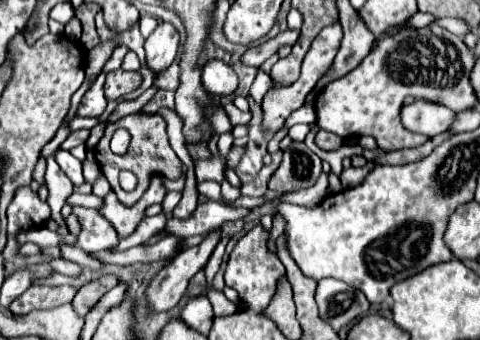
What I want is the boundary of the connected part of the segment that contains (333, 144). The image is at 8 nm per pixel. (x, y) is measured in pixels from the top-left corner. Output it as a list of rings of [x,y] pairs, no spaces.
[[[320,130],[315,136],[316,144],[325,151],[336,150],[343,144],[343,139],[334,133]]]

